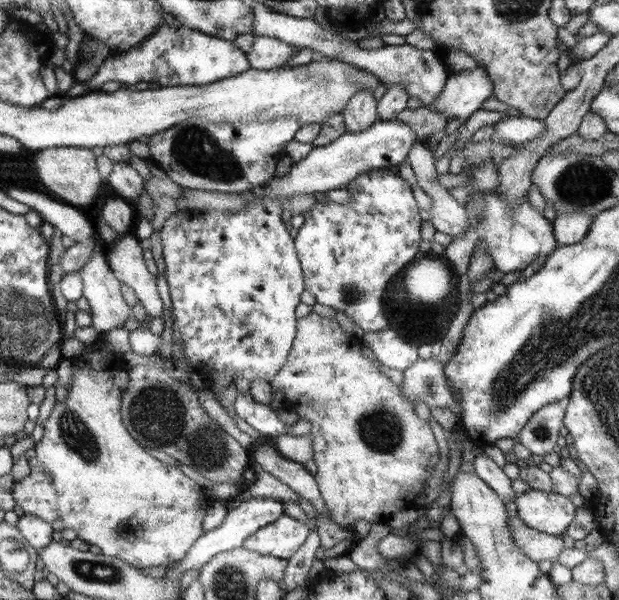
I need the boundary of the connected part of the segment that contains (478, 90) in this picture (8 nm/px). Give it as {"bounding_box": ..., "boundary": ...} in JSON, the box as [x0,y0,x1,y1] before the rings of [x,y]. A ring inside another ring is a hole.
{"bounding_box":[426,66,493,137],"boundary":[[[480,66],[450,73],[444,91],[426,109],[446,115],[446,137],[455,136],[461,124],[482,109],[482,102],[493,96],[493,83]]]}

